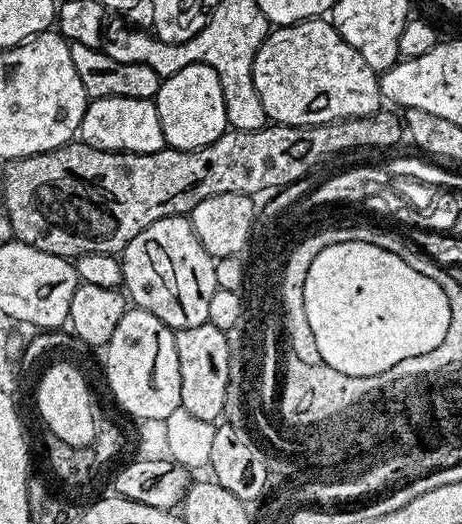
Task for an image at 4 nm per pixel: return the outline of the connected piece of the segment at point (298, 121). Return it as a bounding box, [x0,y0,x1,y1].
[252,19,384,125]

